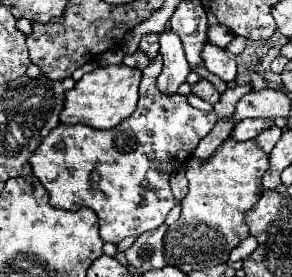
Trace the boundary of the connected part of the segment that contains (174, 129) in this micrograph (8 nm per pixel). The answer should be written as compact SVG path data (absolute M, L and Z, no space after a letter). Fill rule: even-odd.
M158 55L148 69L142 73L140 101L136 111L110 131L90 129L88 125L58 125L50 137L30 157L30 167L38 181L46 187L50 195L50 205L66 211L78 211L82 207L92 209L100 219L100 237L106 243L120 243L126 237L136 237L154 227L160 227L168 211L176 205L170 191L168 177L182 167L190 153L198 147L198 141L206 137L214 127L214 113L204 113L188 105L182 95L166 95L156 89L156 77L162 71L162 57Z

